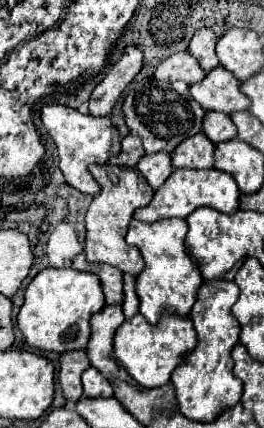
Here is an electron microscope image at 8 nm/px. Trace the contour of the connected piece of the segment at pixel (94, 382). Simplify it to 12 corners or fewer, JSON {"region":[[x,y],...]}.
{"region":[[96,368],[82,374],[84,396],[110,398],[110,382]]}

